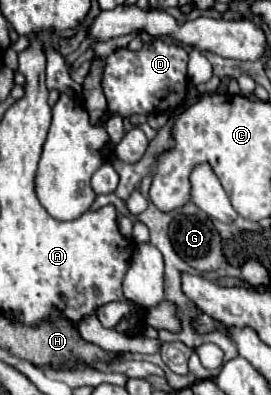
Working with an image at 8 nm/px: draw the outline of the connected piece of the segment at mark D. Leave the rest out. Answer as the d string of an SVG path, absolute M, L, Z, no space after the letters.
M154 38L146 42L138 52L128 48L116 48L104 58L102 66L102 92L108 100L108 112L128 118L132 114L152 114L179 106L188 90L186 78L188 52L164 38Z

